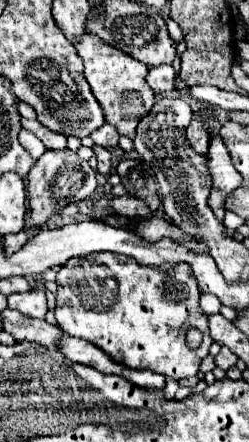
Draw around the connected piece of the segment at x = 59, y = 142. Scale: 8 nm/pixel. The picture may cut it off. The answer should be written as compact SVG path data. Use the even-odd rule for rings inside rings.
M36 124L32 130L42 140L46 150L64 150L66 148L66 138L64 136L56 134L56 132L48 132L46 128L40 128L40 124Z

